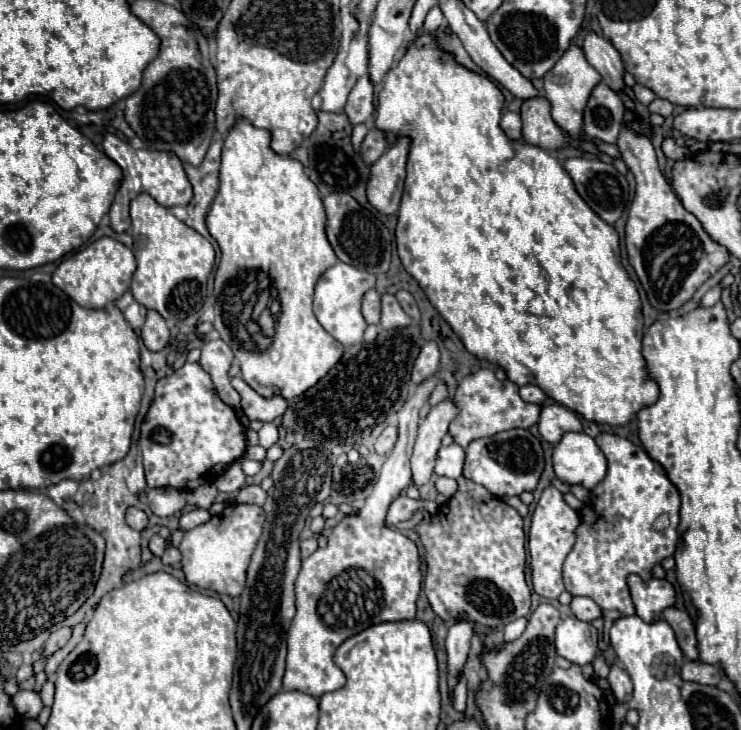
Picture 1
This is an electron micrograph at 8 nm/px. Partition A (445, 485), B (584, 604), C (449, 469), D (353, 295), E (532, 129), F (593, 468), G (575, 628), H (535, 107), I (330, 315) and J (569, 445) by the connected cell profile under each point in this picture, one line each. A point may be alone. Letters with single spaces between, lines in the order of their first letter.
A
B
C
D I
E H
F J
G

